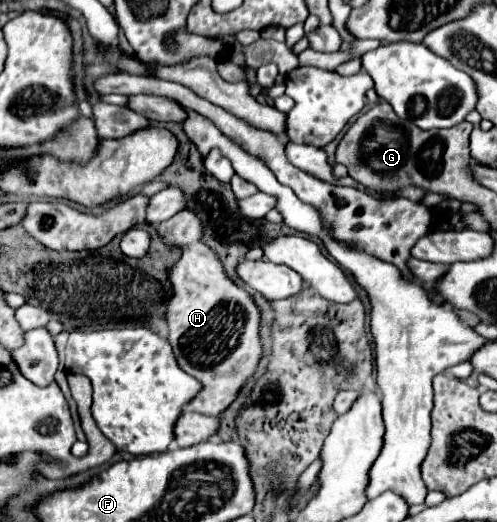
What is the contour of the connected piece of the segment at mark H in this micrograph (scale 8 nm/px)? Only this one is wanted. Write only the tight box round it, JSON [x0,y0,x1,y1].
[157,210,263,416]

